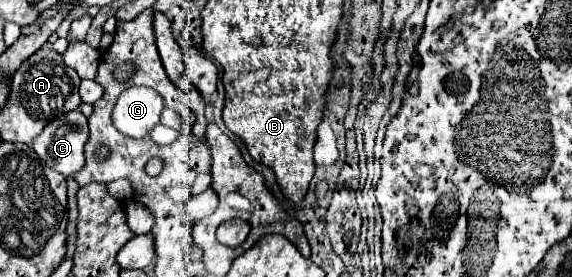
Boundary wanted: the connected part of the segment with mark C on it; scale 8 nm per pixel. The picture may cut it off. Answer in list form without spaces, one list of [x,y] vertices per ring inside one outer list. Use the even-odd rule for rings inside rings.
[[[75,109],[49,123],[39,137],[33,139],[31,147],[47,163],[47,167],[71,177],[85,163],[83,145],[87,141],[89,127],[87,117]]]

